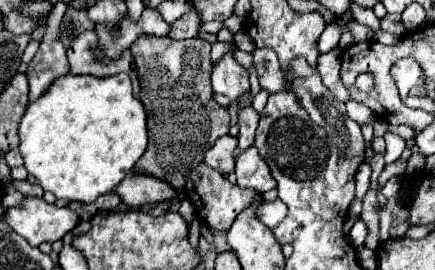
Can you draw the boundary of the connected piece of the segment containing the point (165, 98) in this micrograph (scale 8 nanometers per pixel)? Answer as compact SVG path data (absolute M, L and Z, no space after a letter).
M139 37L131 49L141 83L141 103L147 111L149 145L133 173L153 175L183 193L189 175L215 141L229 131L229 111L213 99L211 91L211 43L199 37L175 41L169 37Z

